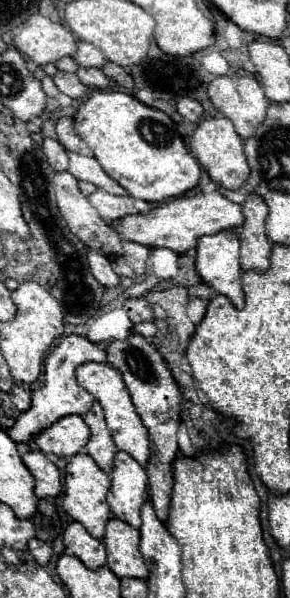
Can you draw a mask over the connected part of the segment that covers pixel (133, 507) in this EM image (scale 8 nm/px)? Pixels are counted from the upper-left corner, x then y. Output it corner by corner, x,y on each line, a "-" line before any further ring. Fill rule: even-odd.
118,452
114,456
114,470
110,478
111,488
106,498
110,512
118,520
140,528
140,508
150,498
146,469
130,454

